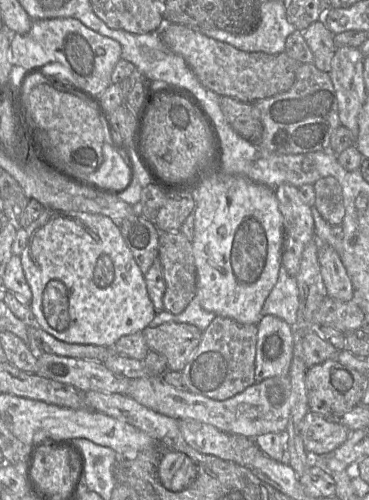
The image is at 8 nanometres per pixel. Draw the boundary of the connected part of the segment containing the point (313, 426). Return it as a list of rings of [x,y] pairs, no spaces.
[[[308,411],[301,422],[301,438],[309,455],[325,455],[340,447],[350,435],[346,427]]]

